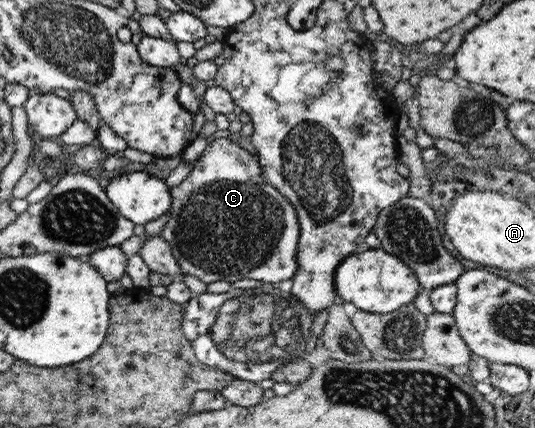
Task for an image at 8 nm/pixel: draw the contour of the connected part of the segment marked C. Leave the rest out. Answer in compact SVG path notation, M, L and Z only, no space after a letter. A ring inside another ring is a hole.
M224 134L211 138L201 156L192 164L187 178L169 189L171 206L169 219L158 234L167 242L171 255L175 257L180 270L203 282L235 282L243 278L263 283L289 280L297 263L297 241L299 225L294 208L274 187L263 182L256 156L247 148L230 142Z

